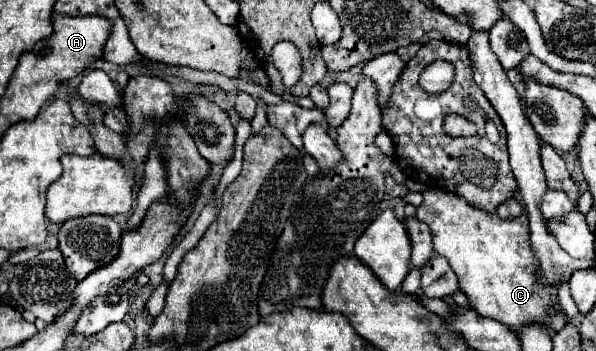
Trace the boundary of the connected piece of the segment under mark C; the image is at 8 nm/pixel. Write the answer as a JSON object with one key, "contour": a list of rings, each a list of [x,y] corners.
{"contour":[[[436,188],[424,190],[422,196],[424,196],[424,200],[418,206],[416,218],[430,226],[434,250],[450,262],[452,270],[456,272],[456,276],[460,280],[462,292],[468,294],[472,308],[478,314],[494,318],[494,320],[510,326],[516,332],[522,332],[522,326],[528,322],[546,324],[552,328],[552,332],[560,330],[568,322],[566,314],[558,306],[556,290],[542,288],[542,284],[536,280],[536,260],[530,250],[530,240],[528,240],[530,232],[528,232],[528,216],[526,214],[522,214],[520,218],[502,220],[498,214],[488,214],[484,210],[478,210],[478,208],[466,204],[462,198],[458,198],[450,192],[444,192],[444,190],[436,190]]]}

